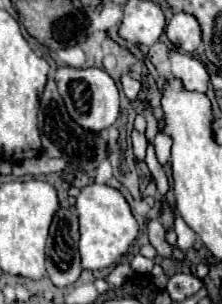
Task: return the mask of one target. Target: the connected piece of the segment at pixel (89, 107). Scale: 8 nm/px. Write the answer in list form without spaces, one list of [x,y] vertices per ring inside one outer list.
[[[59,66],[55,70],[55,82],[59,88],[59,94],[65,100],[67,112],[71,118],[93,132],[101,132],[109,128],[117,116],[119,116],[119,90],[115,80],[101,68],[69,68],[69,66]]]

